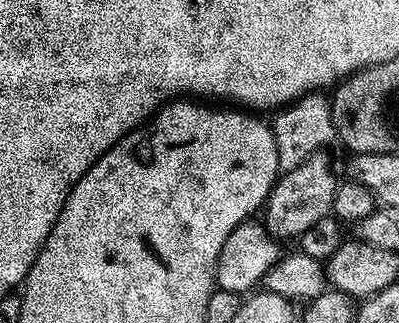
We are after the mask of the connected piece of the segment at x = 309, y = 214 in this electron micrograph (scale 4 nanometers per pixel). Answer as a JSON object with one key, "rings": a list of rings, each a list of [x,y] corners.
{"rings":[[[325,152],[312,154],[303,164],[284,171],[273,185],[269,200],[263,207],[263,220],[278,239],[296,239],[311,224],[330,217],[333,208],[333,194],[337,191],[339,178],[333,175],[329,167],[329,158]]]}

